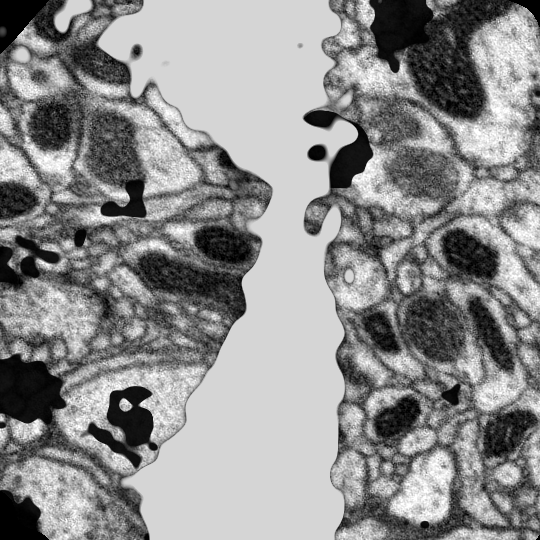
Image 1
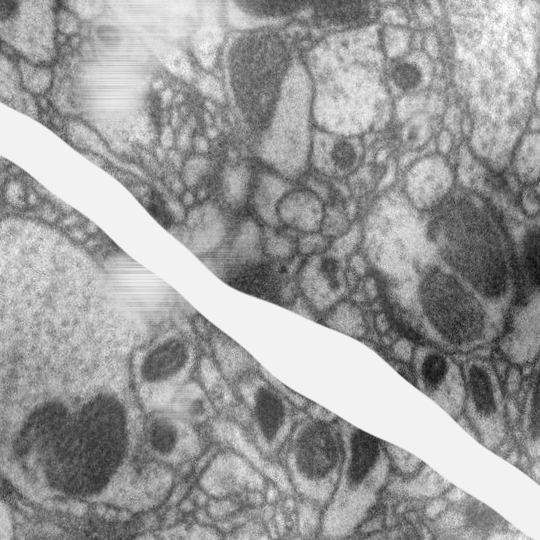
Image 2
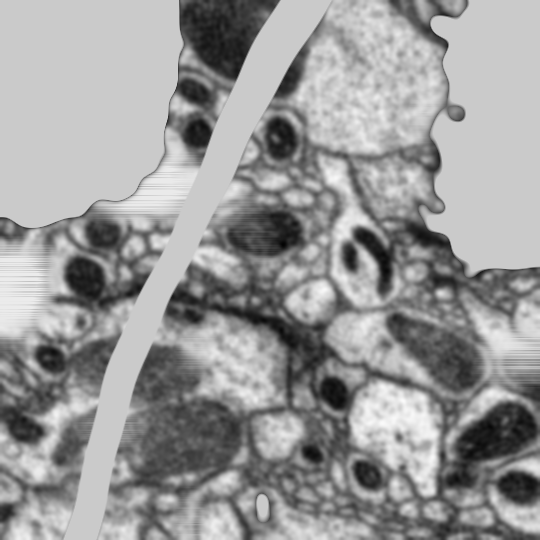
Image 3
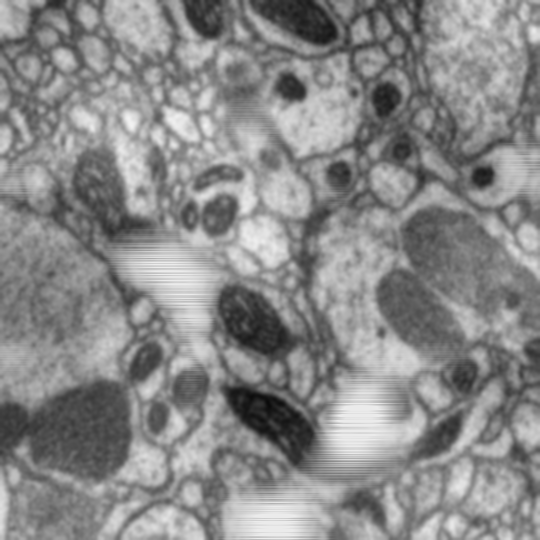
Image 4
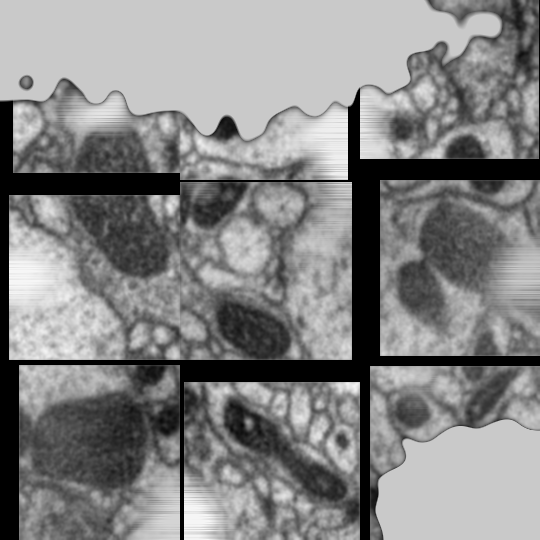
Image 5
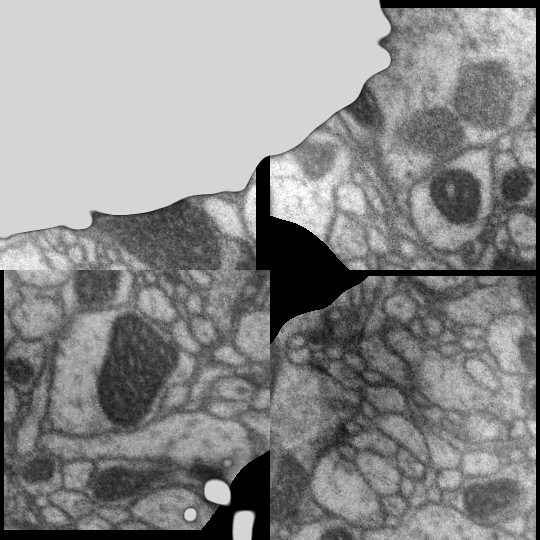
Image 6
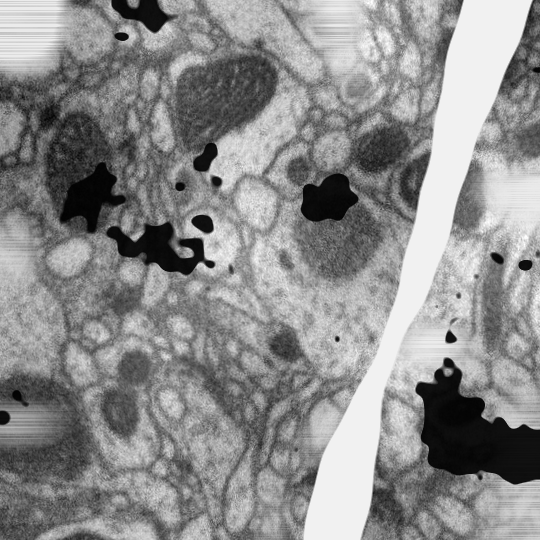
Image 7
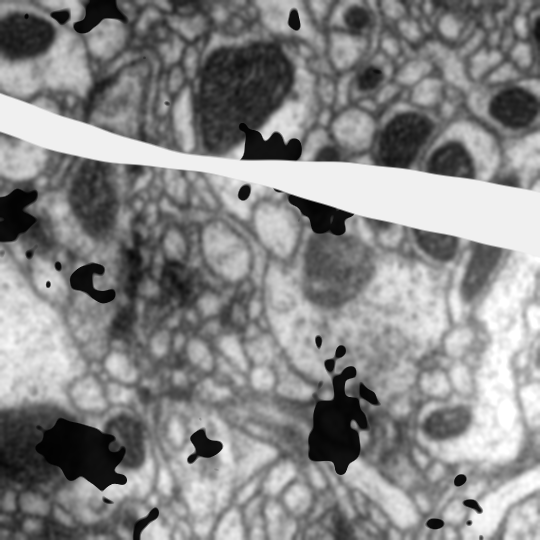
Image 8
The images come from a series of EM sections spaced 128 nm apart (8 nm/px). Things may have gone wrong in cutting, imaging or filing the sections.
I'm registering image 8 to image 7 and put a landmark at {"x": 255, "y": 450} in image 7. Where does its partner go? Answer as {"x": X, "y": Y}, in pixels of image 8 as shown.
{"x": 260, "y": 479}

